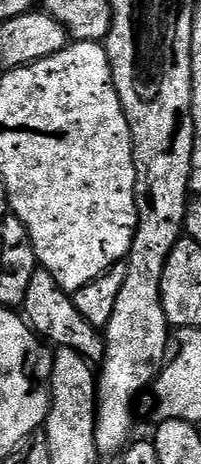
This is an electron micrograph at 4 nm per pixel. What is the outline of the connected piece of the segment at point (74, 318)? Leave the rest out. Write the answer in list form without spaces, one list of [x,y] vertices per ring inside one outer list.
[[[36,269],[33,280],[29,280],[29,292],[25,292],[21,310],[27,325],[44,343],[52,342],[55,348],[71,348],[92,364],[102,363],[104,335],[93,324],[89,324],[81,312],[77,312],[74,297],[63,291],[47,270]]]

